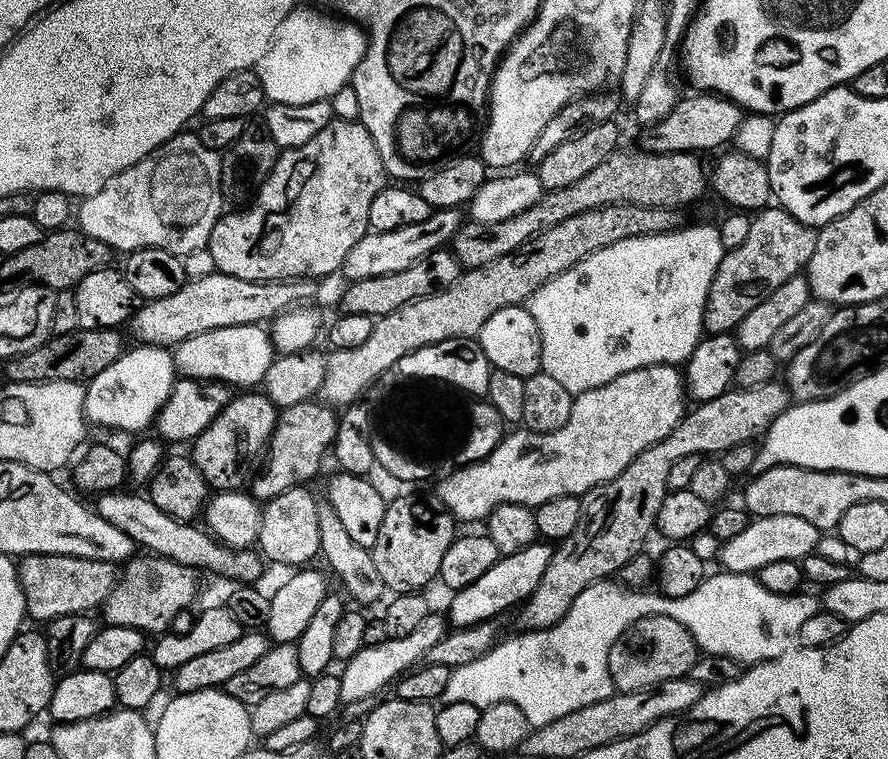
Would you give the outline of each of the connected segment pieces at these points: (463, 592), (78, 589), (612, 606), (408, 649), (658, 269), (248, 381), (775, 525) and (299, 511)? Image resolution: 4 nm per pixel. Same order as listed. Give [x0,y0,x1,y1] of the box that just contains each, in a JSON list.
[[446,542,554,628],[18,556,118,622],[440,578,818,729],[338,610,446,706],[526,223,726,394],[174,324,273,390],[718,514,821,574],[259,487,320,566]]

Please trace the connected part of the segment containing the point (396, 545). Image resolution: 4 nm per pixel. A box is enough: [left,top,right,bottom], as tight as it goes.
[370,496,458,594]

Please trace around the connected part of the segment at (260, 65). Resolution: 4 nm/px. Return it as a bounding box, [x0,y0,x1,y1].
[254,6,368,104]

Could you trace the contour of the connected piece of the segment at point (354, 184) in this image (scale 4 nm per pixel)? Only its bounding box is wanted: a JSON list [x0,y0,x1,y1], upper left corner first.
[207,118,385,280]

